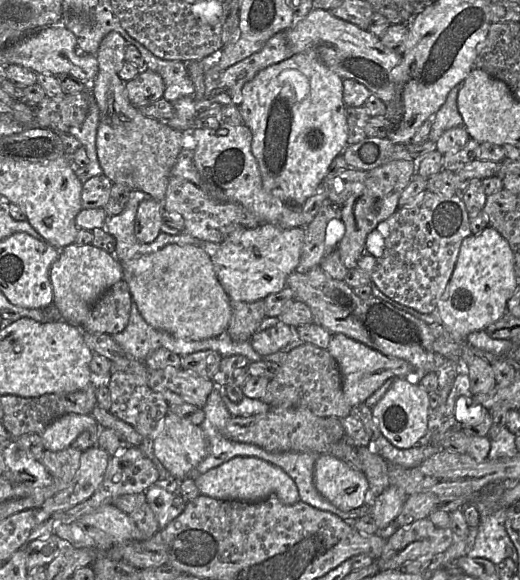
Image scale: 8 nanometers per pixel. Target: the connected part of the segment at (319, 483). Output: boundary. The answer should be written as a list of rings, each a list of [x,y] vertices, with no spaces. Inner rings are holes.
[[[330,453],[317,456],[314,484],[323,497],[344,512],[368,506],[369,482],[364,472],[349,467]]]

